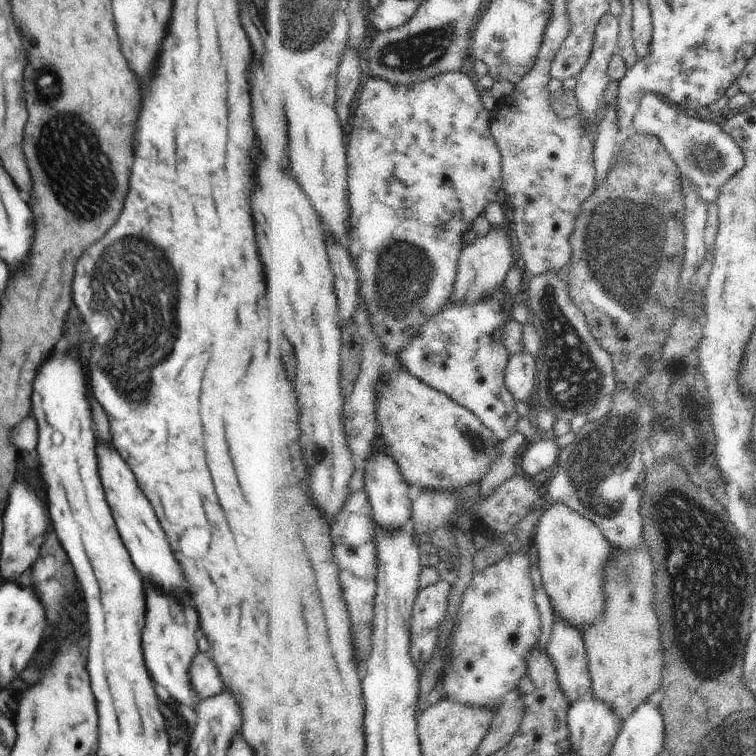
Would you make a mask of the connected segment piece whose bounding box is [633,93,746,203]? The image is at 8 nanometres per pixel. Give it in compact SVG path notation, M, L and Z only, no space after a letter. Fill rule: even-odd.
M648 93L641 102L634 124L638 133L658 135L671 150L681 172L691 178L706 202L716 202L719 190L746 164L742 148L723 127L712 121L682 116L676 106L658 93Z

